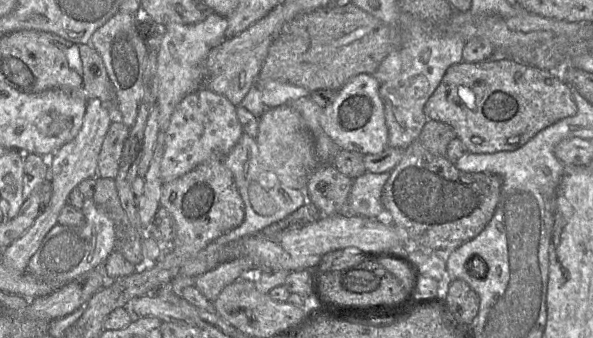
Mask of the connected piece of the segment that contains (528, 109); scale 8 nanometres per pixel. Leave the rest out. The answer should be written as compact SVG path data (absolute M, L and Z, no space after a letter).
M496 56L483 62L460 62L448 68L441 82L424 105L428 120L450 125L469 153L491 154L514 151L546 127L575 115L577 106L570 86L562 79L561 71L547 71L521 64L507 57Z

